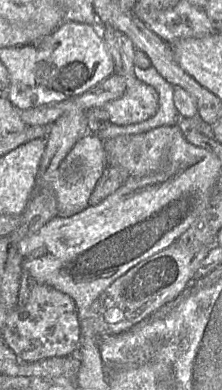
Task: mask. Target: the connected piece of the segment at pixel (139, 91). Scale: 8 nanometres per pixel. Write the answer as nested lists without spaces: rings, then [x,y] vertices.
[[[126,35],[119,36],[119,47],[122,59],[119,74],[125,79],[126,91],[120,98],[105,104],[104,108],[112,124],[130,125],[155,115],[158,110],[159,96],[155,88],[134,76],[133,59],[136,48]]]

